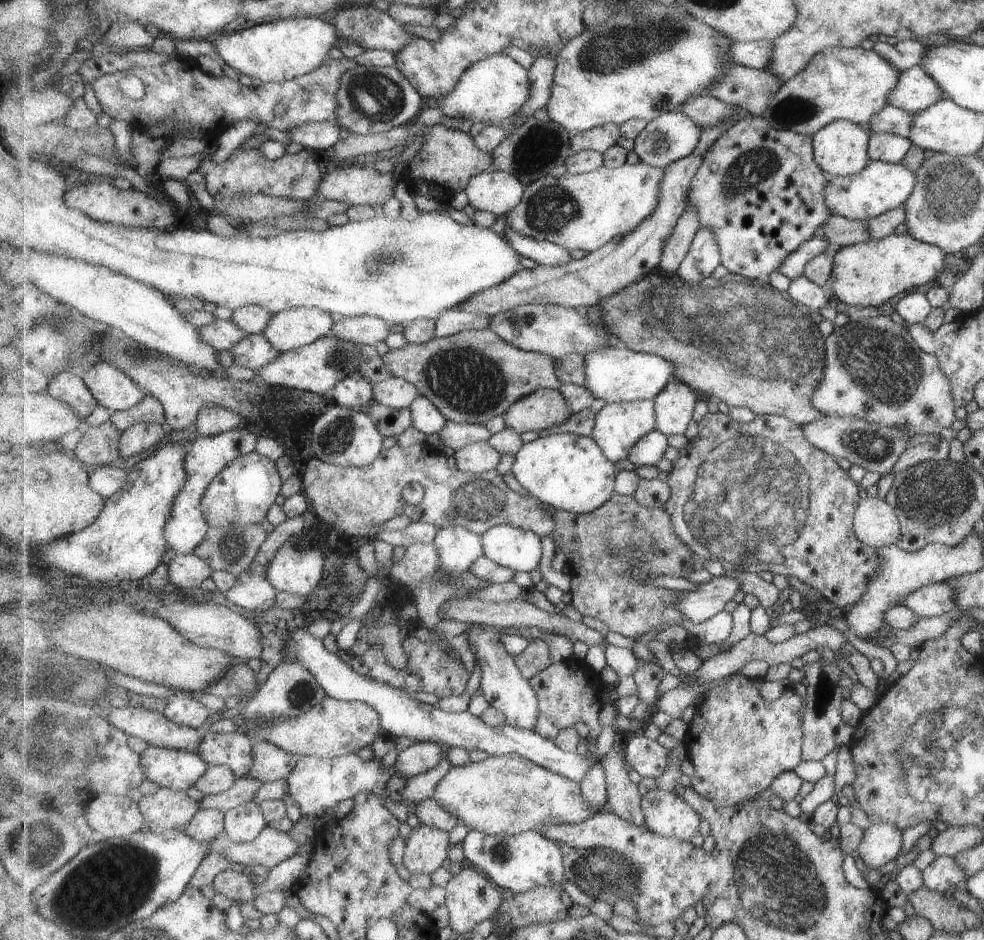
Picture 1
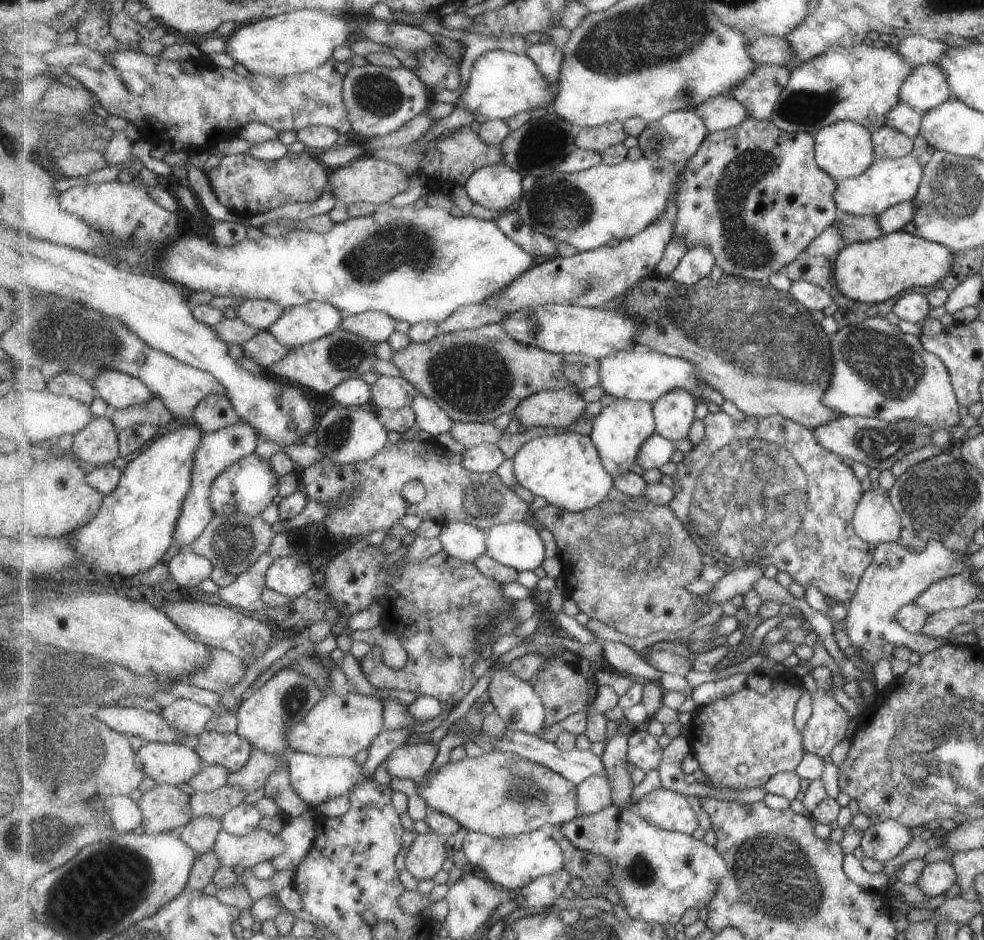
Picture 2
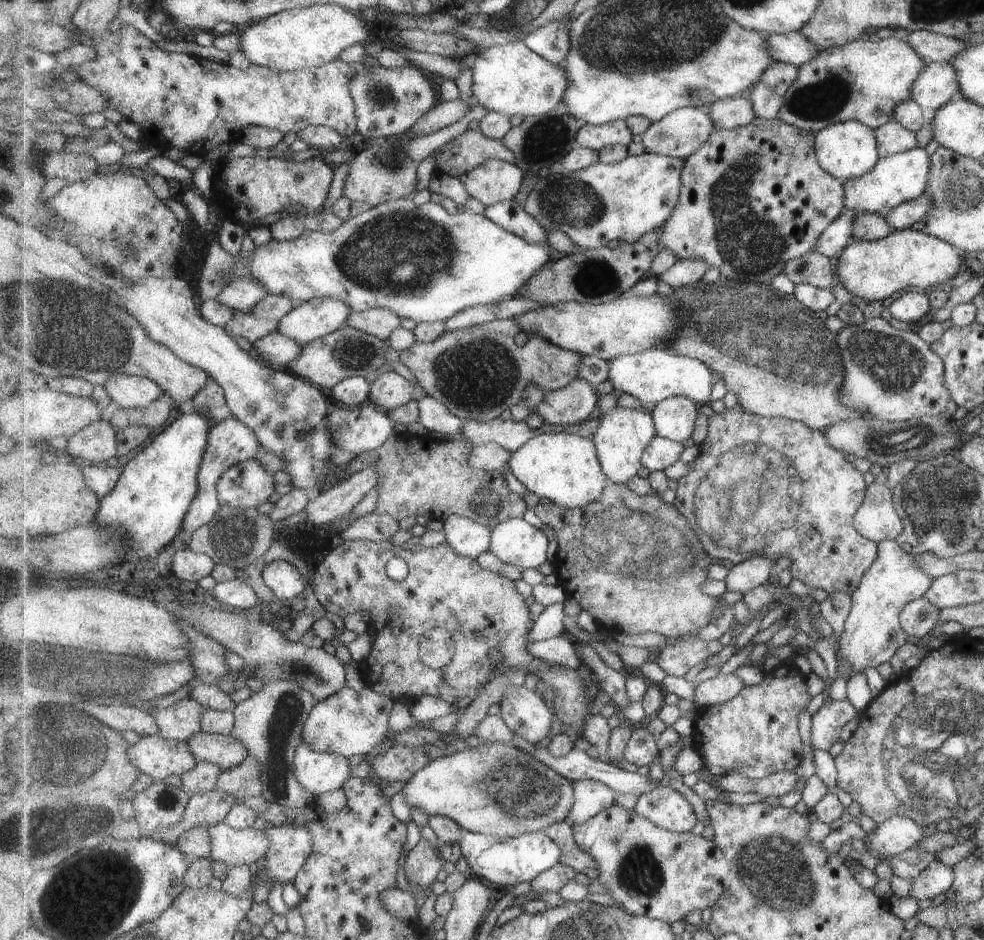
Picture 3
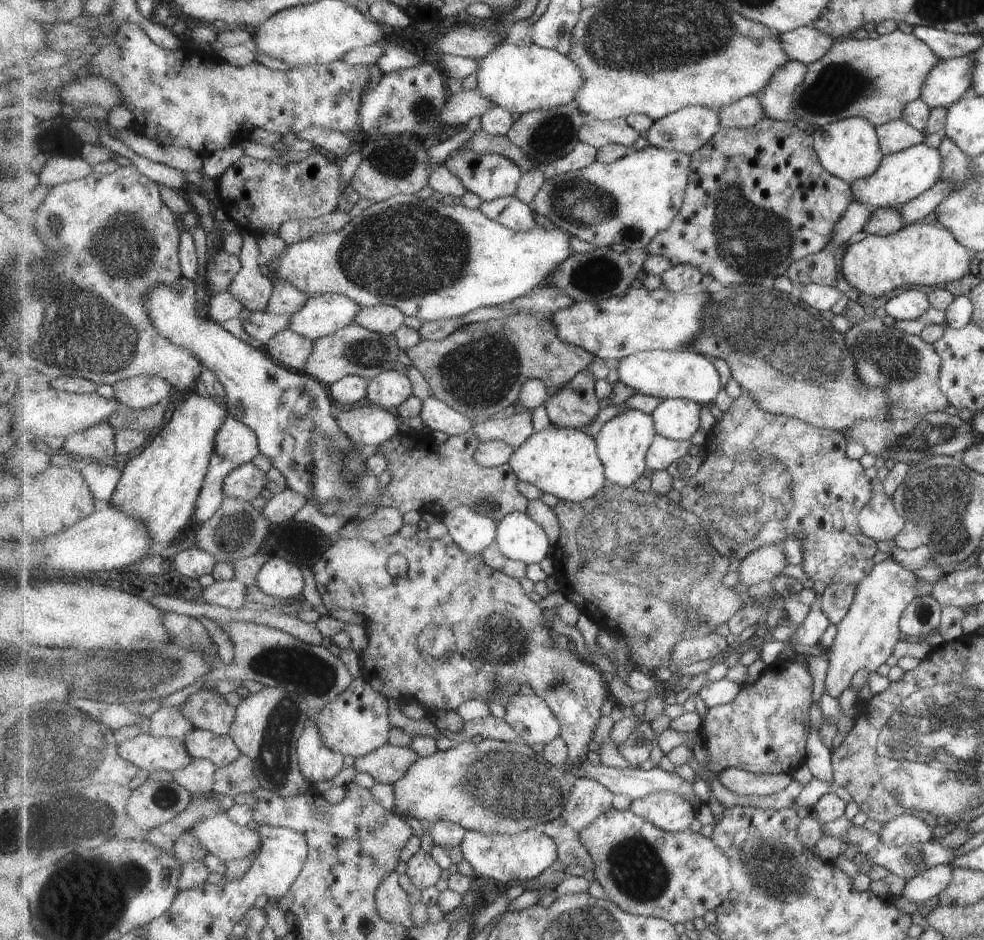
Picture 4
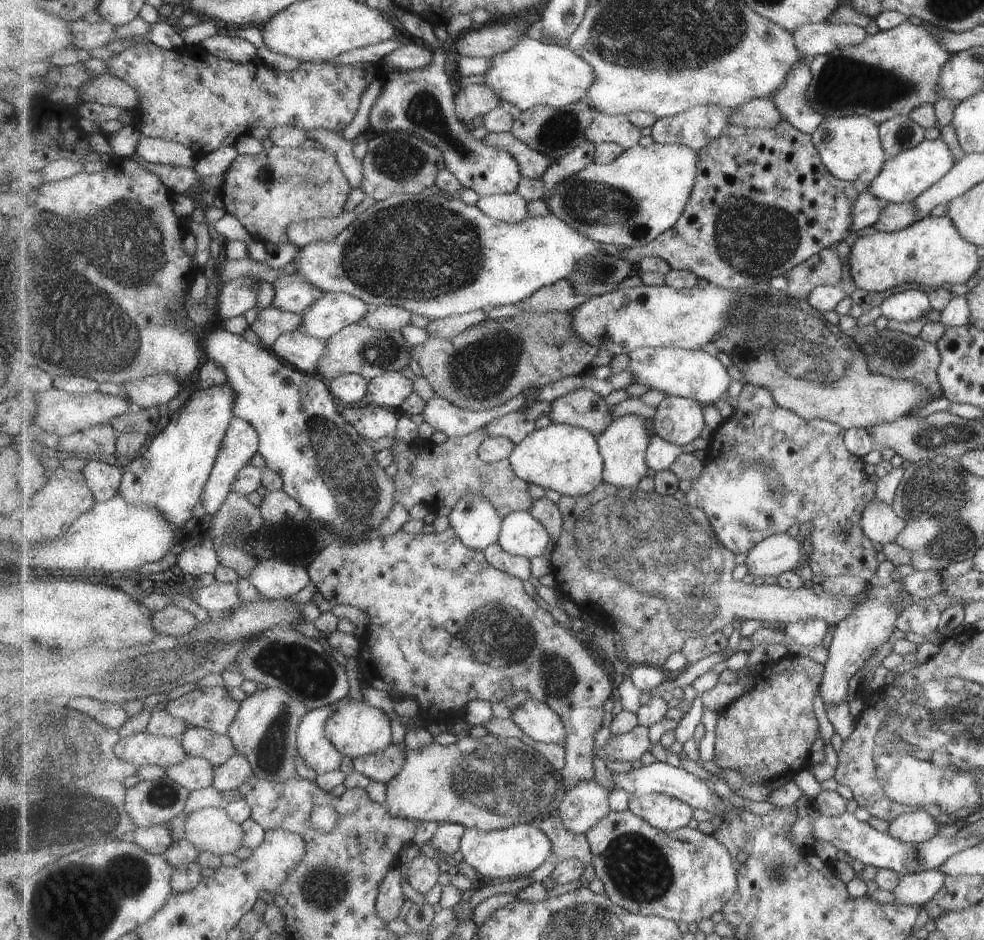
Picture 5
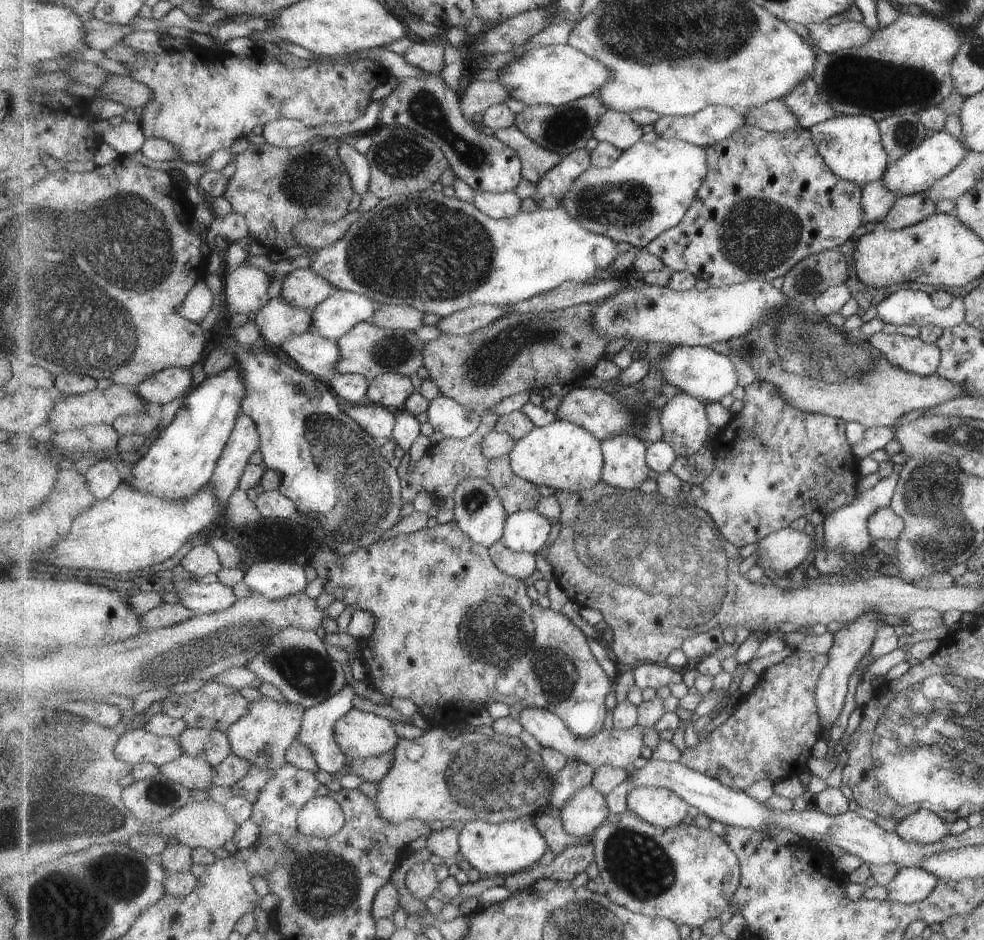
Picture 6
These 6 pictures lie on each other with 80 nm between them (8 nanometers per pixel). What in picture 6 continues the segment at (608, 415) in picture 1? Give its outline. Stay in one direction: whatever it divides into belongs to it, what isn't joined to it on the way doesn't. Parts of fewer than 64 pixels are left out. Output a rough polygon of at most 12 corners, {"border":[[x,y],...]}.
{"border":[[617,434],[602,442],[602,481],[640,489],[649,480],[648,443]]}

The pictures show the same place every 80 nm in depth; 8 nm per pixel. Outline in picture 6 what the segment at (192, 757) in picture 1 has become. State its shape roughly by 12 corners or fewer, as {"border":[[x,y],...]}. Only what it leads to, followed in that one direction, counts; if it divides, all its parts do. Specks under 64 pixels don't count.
{"border":[[122,731],[115,756],[157,768],[184,756],[180,740]]}

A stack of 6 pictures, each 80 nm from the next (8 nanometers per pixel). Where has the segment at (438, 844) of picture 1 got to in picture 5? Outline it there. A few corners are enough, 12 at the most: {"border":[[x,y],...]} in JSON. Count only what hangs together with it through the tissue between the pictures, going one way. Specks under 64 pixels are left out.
{"border":[[419,854],[409,863],[407,880],[420,893],[444,877],[434,856]]}

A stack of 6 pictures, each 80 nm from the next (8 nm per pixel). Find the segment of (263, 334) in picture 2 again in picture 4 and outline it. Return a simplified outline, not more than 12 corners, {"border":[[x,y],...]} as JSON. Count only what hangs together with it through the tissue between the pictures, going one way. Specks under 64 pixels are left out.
{"border":[[285,329],[263,348],[279,364],[303,371],[314,341]]}

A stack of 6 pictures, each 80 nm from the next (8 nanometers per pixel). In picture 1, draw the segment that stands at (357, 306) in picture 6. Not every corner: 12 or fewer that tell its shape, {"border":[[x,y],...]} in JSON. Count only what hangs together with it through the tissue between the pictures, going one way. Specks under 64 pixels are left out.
{"border":[[319,307],[274,314],[263,334],[281,353],[331,334]]}

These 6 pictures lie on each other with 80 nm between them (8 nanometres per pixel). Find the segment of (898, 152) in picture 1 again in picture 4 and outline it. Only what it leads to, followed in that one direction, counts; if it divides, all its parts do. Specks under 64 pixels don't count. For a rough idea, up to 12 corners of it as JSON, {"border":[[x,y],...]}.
{"border":[[900,118],[878,125],[883,155],[924,142],[924,134]]}

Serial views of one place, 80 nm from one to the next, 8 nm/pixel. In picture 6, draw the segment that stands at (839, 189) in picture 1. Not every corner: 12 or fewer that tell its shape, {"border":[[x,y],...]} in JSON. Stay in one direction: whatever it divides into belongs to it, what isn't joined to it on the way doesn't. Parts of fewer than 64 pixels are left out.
{"border":[[934,132],[880,179],[898,197],[926,192],[967,156]]}

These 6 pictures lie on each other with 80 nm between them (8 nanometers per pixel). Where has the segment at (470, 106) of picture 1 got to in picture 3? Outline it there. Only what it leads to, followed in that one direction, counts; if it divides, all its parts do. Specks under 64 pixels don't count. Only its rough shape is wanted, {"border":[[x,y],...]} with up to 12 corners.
{"border":[[525,39],[481,50],[474,104],[549,113],[570,76]]}

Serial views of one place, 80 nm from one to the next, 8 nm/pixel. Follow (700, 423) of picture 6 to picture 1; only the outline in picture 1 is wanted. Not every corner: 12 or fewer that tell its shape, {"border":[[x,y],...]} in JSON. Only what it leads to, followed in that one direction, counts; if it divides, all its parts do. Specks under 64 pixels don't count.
{"border":[[671,380],[655,400],[656,429],[685,434],[699,400]]}

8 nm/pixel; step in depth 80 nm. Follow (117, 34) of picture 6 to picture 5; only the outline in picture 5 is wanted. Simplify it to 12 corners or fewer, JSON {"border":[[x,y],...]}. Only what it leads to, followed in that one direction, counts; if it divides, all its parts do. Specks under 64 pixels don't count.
{"border":[[82,19],[70,24],[72,46],[101,48],[112,42],[115,25]]}

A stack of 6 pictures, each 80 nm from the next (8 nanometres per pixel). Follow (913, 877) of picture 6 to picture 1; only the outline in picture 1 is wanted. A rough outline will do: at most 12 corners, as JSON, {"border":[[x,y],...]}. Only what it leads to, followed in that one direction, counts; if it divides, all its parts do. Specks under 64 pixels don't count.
{"border":[[953,857],[923,867],[922,886],[938,893],[966,877]]}

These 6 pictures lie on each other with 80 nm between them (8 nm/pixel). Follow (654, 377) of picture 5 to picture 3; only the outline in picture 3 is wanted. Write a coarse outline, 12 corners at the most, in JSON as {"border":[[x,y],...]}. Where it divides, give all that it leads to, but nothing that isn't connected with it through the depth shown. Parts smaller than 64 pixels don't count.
{"border":[[660,346],[609,361],[614,389],[653,406],[677,395],[708,404],[702,360]]}

